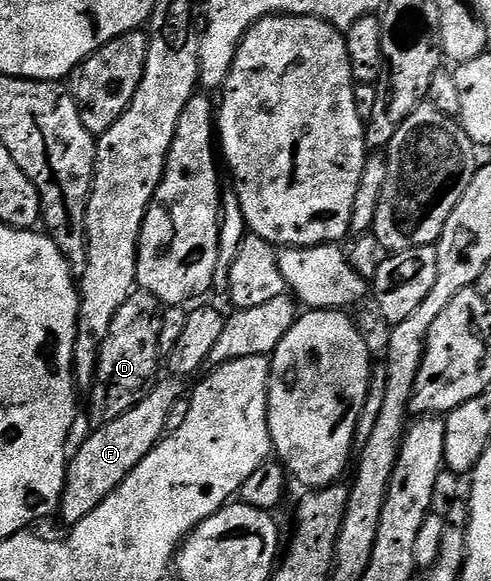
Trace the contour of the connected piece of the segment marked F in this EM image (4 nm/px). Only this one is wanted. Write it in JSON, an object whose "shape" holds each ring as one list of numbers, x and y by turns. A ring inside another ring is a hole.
{"shape":[[160,379,155,389,147,395,129,414,121,414,117,422,100,424,94,429,95,433,80,446,74,449,67,466,67,484,63,487,63,499,59,502,58,515,63,516,64,525,70,526,81,522,85,514,97,510,97,506,121,483,127,475,163,439,167,432,169,410,173,410,173,402,184,395,178,379]]}

